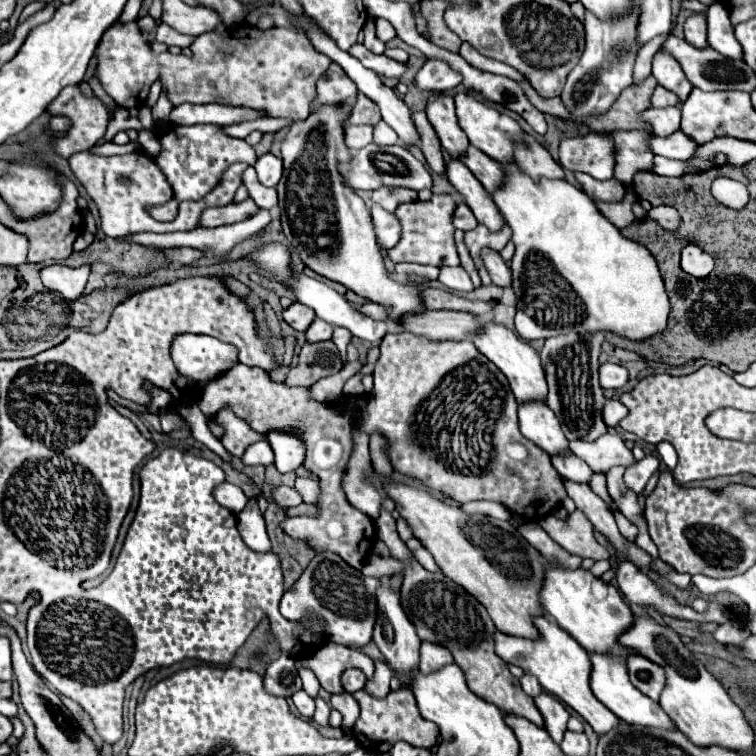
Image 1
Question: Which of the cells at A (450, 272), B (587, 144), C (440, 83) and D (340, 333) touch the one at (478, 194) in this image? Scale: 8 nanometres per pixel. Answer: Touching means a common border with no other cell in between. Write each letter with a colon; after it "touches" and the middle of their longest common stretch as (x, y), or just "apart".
A: apart
B: apart
C: apart
D: apart

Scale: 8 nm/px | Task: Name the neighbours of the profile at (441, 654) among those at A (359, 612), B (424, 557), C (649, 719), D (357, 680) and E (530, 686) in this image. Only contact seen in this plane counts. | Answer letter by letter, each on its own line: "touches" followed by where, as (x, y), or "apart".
A: apart
B: apart
C: apart
D: apart
E: apart

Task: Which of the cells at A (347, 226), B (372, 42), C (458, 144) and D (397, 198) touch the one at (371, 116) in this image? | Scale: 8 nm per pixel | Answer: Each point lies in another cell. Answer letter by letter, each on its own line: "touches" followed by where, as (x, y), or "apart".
A: touches (351, 111)
B: apart
C: apart
D: apart

